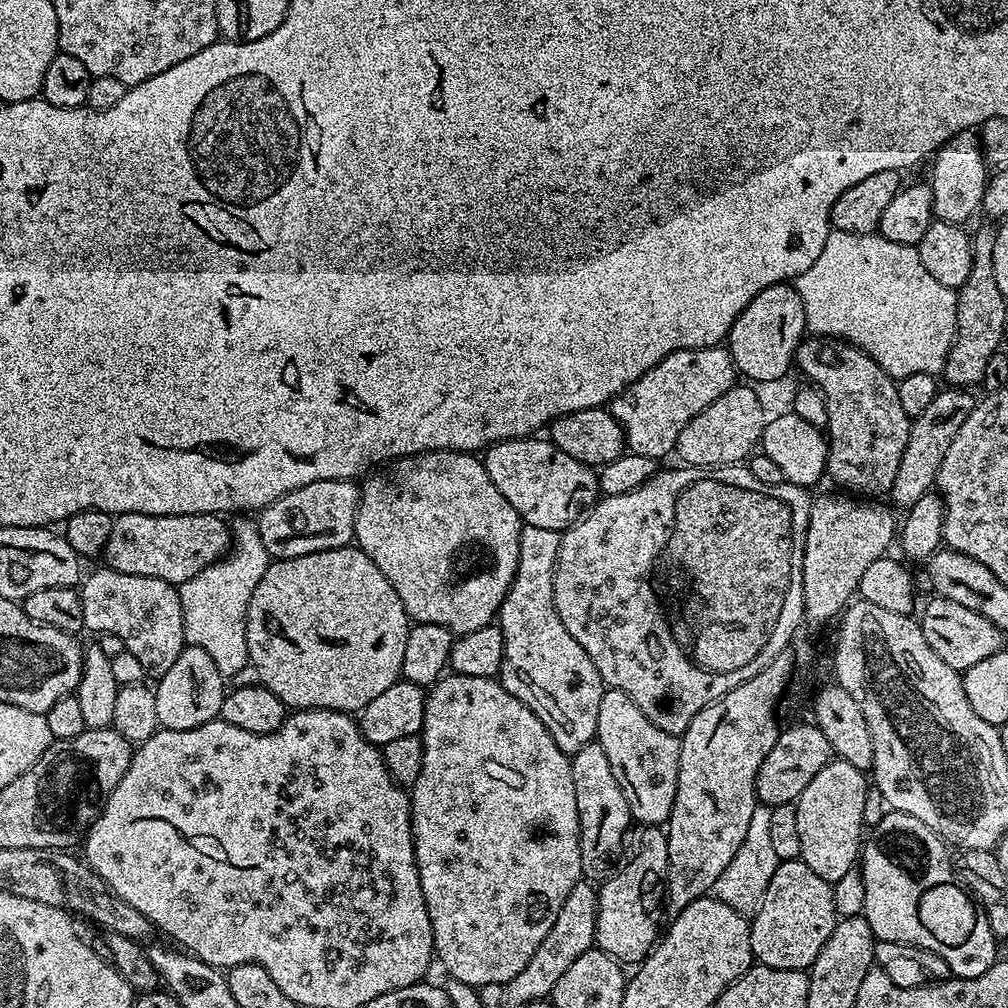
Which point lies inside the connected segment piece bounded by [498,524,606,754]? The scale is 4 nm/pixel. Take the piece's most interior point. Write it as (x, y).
(543, 667)

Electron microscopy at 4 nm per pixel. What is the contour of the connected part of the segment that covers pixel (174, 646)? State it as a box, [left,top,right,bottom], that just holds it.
[78,566,186,674]

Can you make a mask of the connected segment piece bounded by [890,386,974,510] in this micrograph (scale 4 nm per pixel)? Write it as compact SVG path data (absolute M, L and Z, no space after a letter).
M948 386L937 391L934 402L922 410L912 420L910 438L906 438L906 450L902 450L902 462L898 462L898 474L894 474L890 499L900 507L907 510L918 502L927 492L933 491L936 475L940 472L942 458L946 458L946 450L950 450L950 442L954 442L954 434L958 434L958 426L966 422L974 403L971 391L960 386Z

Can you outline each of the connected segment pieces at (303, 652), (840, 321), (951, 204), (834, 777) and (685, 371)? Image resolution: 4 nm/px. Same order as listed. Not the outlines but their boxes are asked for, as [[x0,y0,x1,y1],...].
[[245,546,410,714],[794,230,956,378],[930,130,990,225],[794,758,869,884],[610,347,738,458]]

